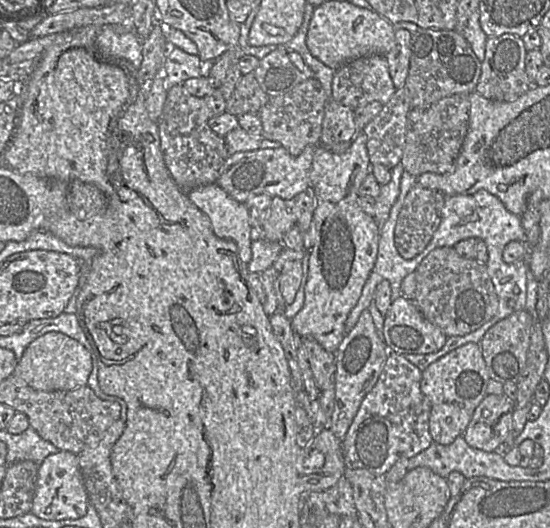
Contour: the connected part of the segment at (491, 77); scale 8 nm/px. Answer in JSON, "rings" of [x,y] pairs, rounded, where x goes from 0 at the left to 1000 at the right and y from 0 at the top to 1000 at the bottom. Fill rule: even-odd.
{"rings":[[[931,64],[887,70],[864,174],[896,191],[920,193],[942,188],[967,165],[955,136],[956,102],[958,95],[947,70]]]}

